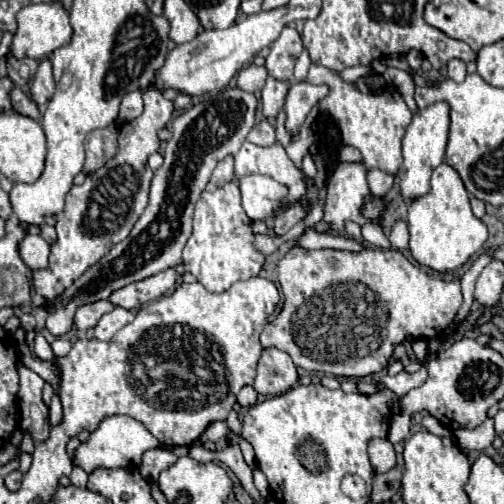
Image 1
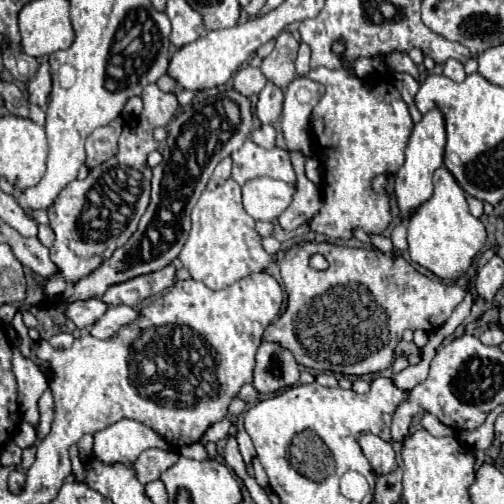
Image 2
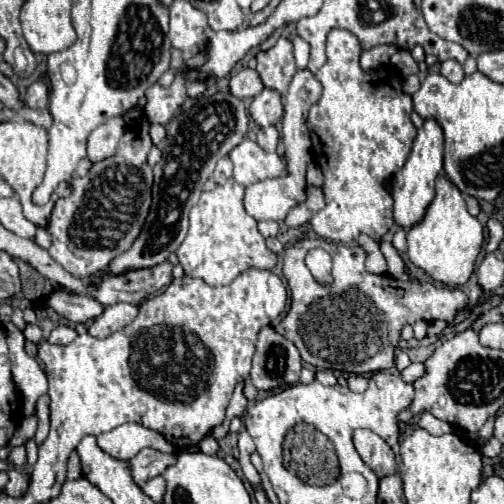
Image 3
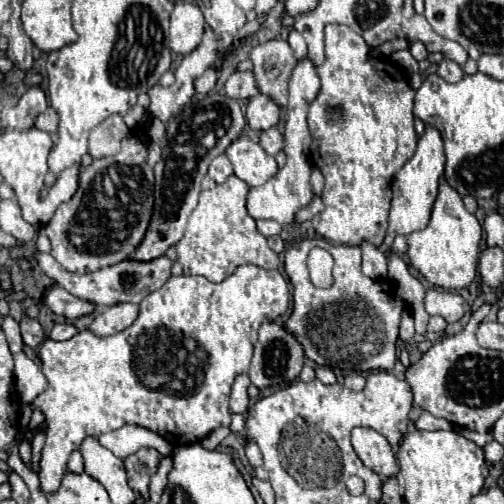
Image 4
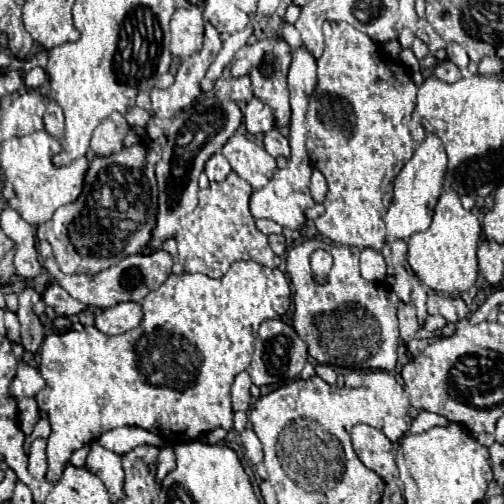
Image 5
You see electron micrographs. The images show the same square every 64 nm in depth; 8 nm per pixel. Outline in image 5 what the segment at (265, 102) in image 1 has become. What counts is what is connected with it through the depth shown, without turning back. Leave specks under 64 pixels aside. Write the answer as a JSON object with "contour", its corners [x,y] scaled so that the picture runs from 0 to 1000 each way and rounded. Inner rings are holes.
{"contour":[[[500,194],[488,206],[488,258],[496,266],[524,266],[544,250],[544,230],[540,218],[516,198],[516,194]]]}

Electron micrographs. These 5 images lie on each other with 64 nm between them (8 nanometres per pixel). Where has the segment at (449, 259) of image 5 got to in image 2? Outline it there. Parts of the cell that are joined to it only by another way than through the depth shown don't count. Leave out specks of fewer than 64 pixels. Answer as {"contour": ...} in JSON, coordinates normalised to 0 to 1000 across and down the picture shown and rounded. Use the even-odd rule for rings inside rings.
{"contour":[[[877,329],[861,341],[861,385],[810,437],[810,500],[817,520],[849,532],[877,556],[905,560],[937,528],[940,508],[964,480],[960,444],[929,421],[921,377]]]}

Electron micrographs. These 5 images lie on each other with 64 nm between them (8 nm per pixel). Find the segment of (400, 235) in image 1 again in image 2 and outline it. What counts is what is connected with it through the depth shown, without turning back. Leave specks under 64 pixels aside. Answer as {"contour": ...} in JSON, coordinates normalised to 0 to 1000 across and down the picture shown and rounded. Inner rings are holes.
{"contour":[[[790,444],[786,452],[782,452],[782,460],[778,460],[778,484],[782,484],[782,492],[786,496],[806,496],[810,488],[806,488],[806,448],[802,444]]]}

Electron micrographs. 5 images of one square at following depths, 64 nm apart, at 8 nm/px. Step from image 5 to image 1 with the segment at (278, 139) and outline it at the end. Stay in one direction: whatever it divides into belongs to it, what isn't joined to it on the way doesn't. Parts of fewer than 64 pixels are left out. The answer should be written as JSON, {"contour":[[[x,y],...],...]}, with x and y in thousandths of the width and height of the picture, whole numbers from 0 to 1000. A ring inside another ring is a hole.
{"contour":[[[520,238],[516,246],[508,246],[496,266],[492,266],[492,282],[512,286],[512,290],[540,290],[548,282],[548,262],[536,250],[536,242]]]}

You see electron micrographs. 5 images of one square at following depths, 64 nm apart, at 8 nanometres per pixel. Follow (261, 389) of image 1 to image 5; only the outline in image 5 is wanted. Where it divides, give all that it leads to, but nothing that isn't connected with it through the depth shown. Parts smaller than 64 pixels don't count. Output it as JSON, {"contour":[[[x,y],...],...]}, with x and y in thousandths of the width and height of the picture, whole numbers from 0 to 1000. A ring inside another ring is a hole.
{"contour":[[[556,631],[528,635],[528,639],[520,639],[520,647],[512,655],[512,679],[504,687],[500,730],[496,730],[496,754],[508,766],[563,762],[563,758],[595,746],[599,726],[607,718],[607,706],[611,706],[607,702],[607,683],[595,675],[595,667],[587,663],[587,655],[575,643],[567,643]]]}

